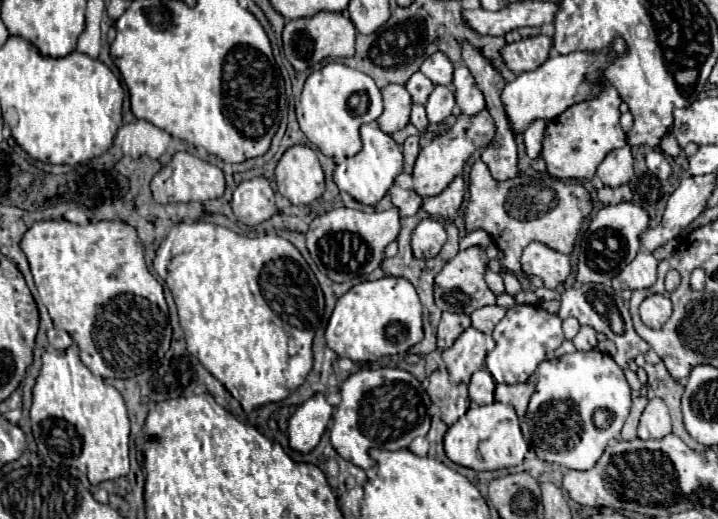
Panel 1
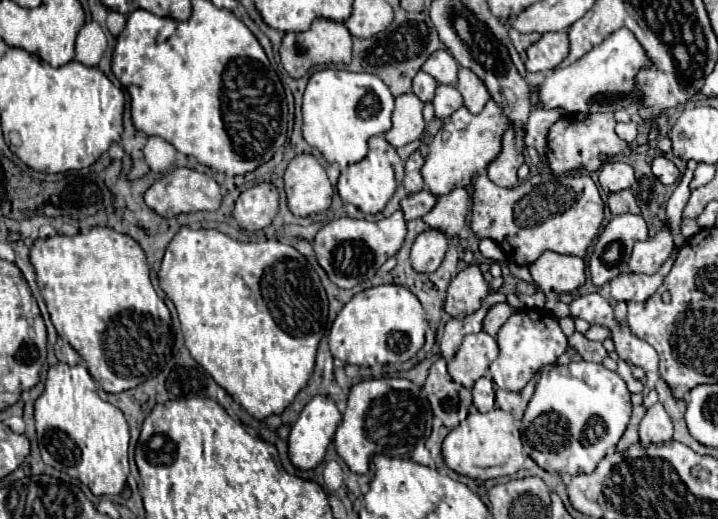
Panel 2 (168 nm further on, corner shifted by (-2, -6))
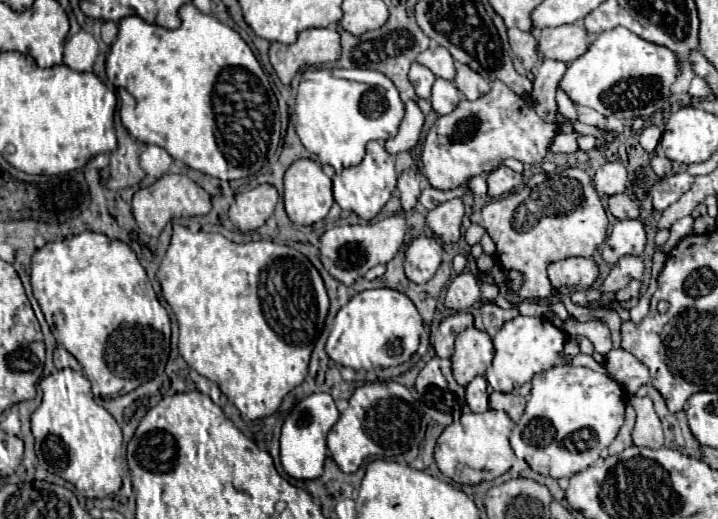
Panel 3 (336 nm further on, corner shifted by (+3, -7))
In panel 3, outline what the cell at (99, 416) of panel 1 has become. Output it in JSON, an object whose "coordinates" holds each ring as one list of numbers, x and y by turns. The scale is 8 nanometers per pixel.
{"coordinates":[[61,369,41,379,43,401,39,409,31,415,31,429,35,435,35,451,39,465,49,473,59,475,61,479,73,483,77,491,87,499,105,499,111,493,121,489,121,461,119,455,123,451,123,435,121,427,113,419,113,415,103,407,102,401,94,399,89,379,73,369]]}

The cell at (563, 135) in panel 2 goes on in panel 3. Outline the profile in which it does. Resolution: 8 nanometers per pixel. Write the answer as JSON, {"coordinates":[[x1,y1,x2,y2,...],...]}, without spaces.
{"coordinates":[[559,133,551,145,553,153,575,153,577,151,577,133]]}

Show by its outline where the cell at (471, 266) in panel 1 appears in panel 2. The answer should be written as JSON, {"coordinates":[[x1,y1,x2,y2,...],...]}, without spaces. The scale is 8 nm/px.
{"coordinates":[[470,264,450,282,444,300,444,312,452,318,464,318,474,314,482,300,488,296,488,284,482,278,478,266]]}

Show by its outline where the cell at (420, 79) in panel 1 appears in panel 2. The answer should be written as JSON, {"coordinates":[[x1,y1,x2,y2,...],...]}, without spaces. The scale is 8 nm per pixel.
{"coordinates":[[418,72,418,74,414,76,414,82,412,82,412,92,414,92,422,102,432,102,434,92,436,92,436,86,438,86,438,82,436,82,430,74]]}

